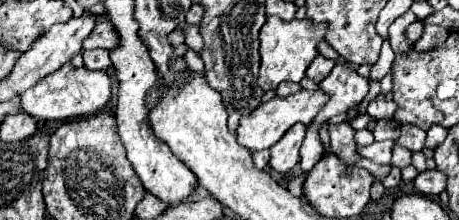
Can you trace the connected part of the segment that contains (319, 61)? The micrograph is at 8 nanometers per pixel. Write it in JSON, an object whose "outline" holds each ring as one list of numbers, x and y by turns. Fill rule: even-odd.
{"outline":[[318,56,318,58,308,66,306,78,314,80,314,82,318,84,318,82,322,82,322,80,330,74,330,70,334,68,334,64,336,64,336,60,328,60,328,58,324,58,324,56]]}

